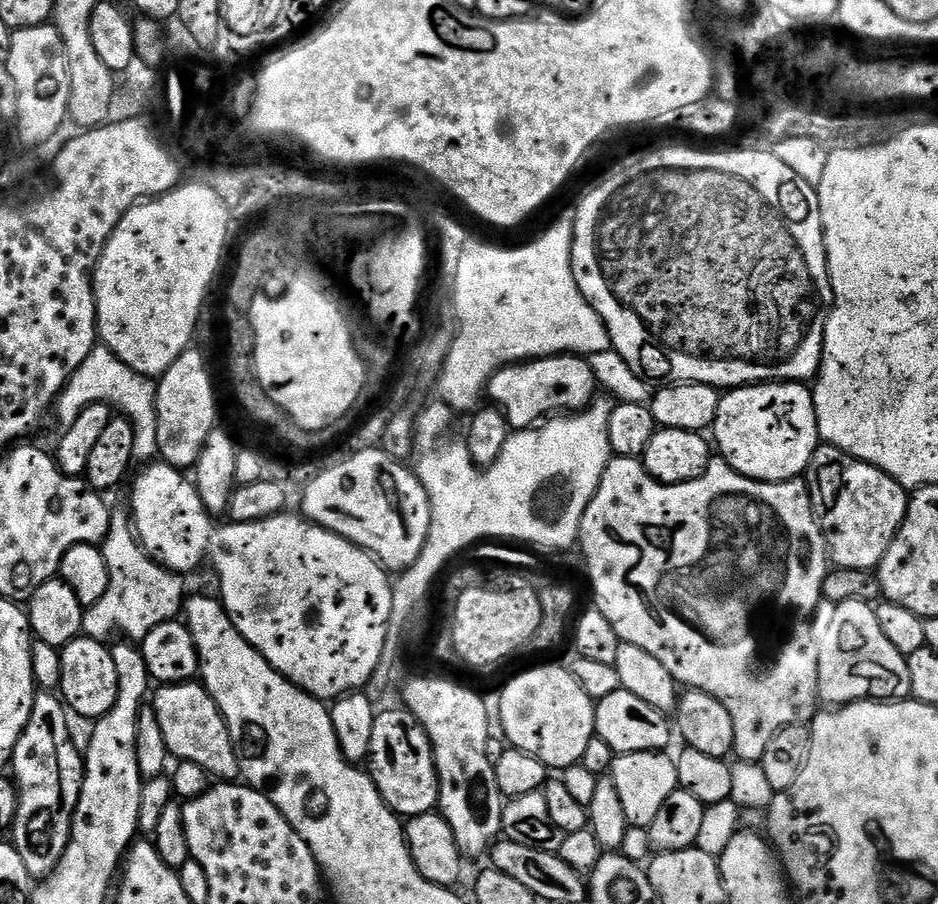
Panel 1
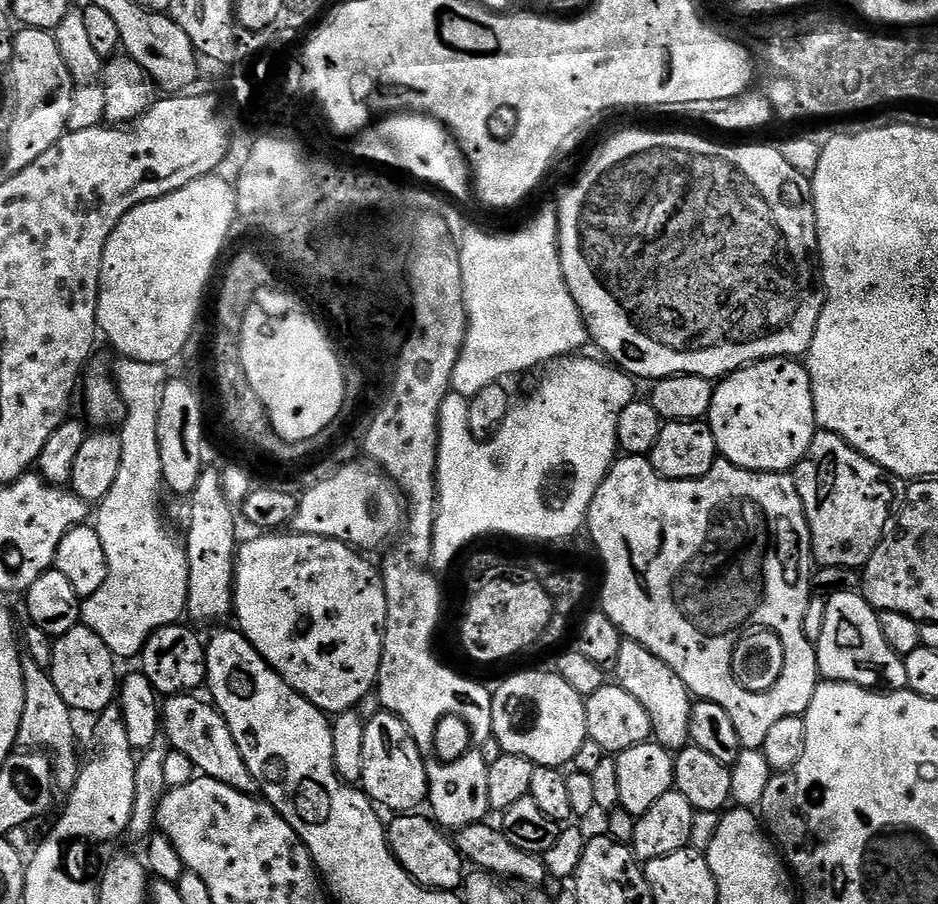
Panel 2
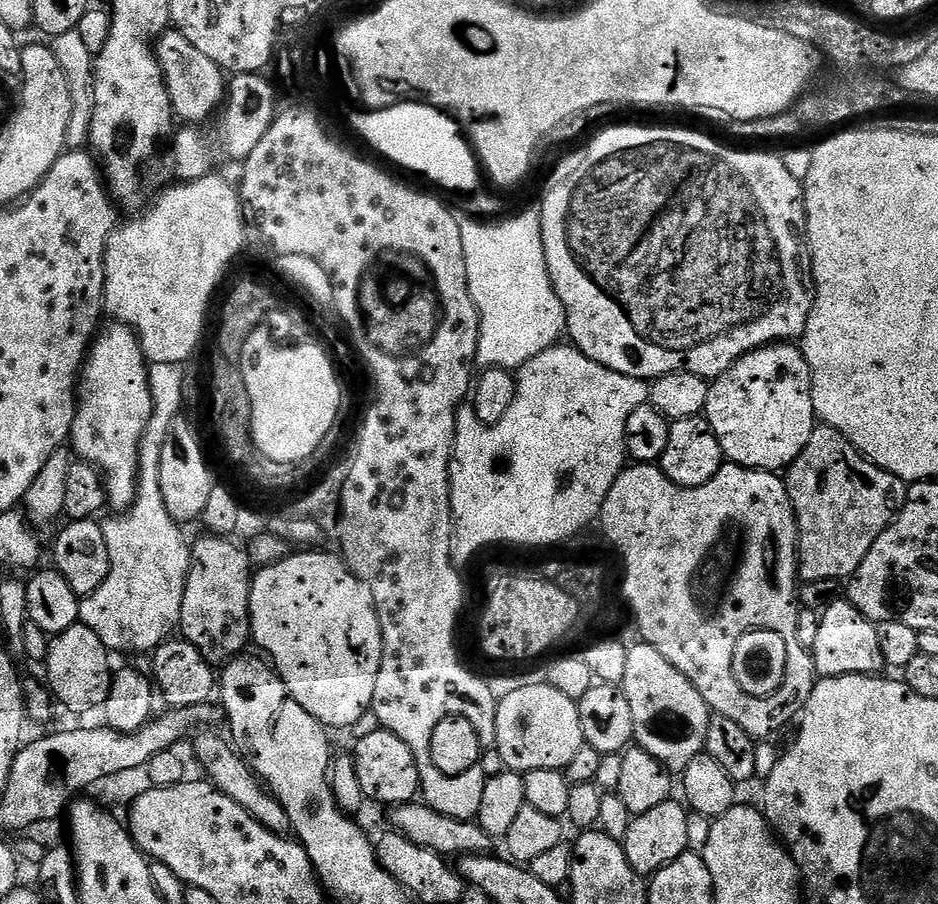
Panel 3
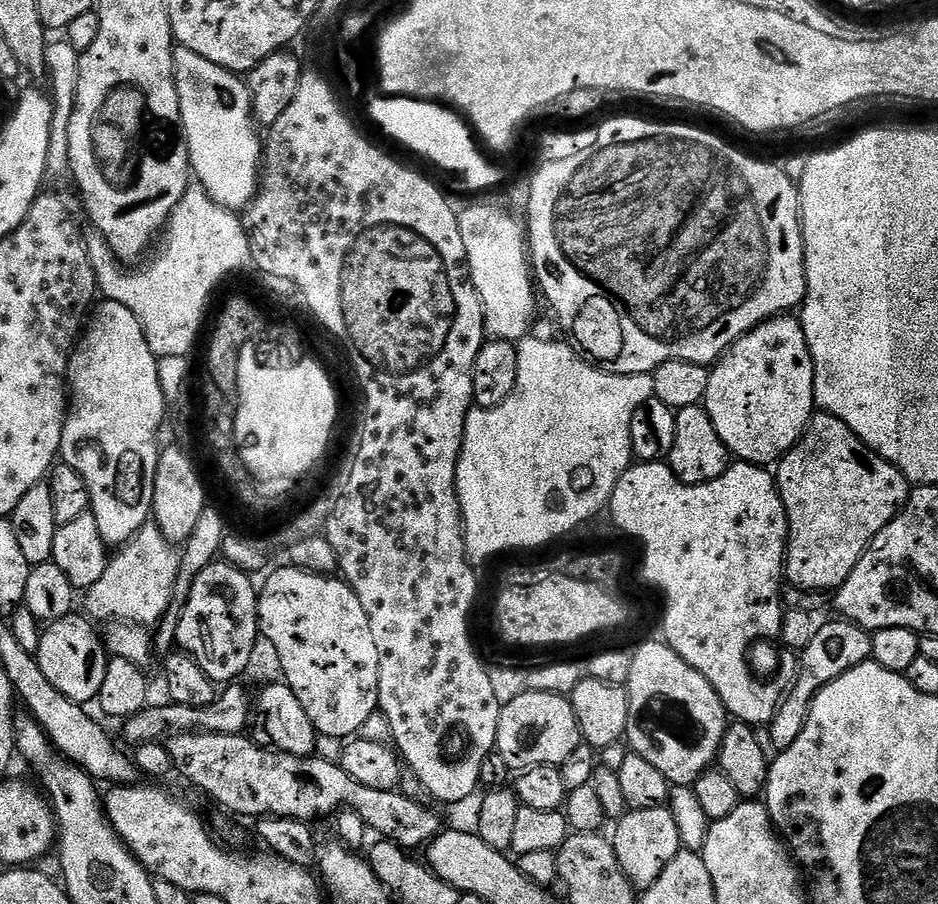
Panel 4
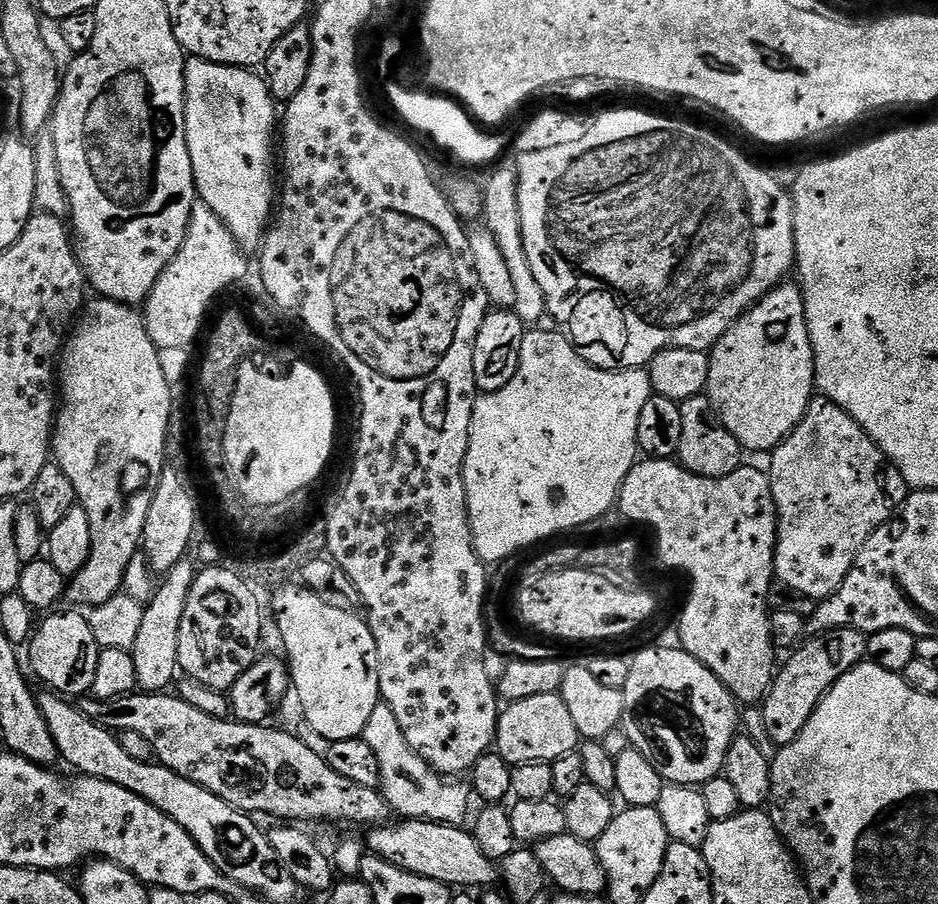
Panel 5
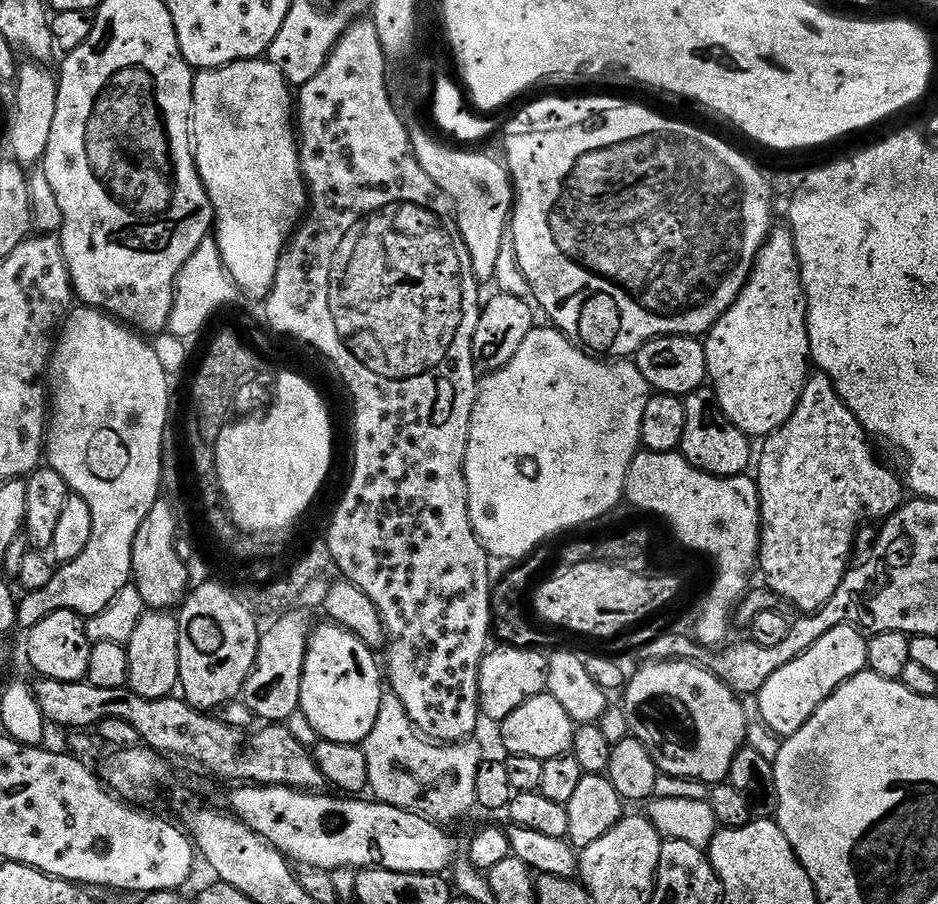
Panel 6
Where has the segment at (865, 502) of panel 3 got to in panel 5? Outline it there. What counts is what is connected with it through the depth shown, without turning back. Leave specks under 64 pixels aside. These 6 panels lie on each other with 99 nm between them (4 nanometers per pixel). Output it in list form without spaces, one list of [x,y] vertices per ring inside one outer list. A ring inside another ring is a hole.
[[[823,398],[813,399],[806,410],[806,414],[802,418],[802,422],[798,422],[798,426],[794,431],[790,433],[778,447],[772,449],[770,459],[772,459],[772,468],[770,467],[772,497],[776,503],[775,579],[779,581],[779,583],[790,586],[790,590],[798,590],[798,594],[806,594],[811,600],[819,602],[828,596],[834,595],[838,590],[838,586],[842,586],[842,582],[846,578],[846,574],[850,574],[850,566],[854,566],[854,562],[858,558],[862,546],[866,546],[868,539],[871,538],[884,523],[892,519],[892,517],[900,511],[904,501],[907,500],[910,495],[909,489],[902,486],[899,479],[883,480],[886,461],[882,450],[865,434],[862,430],[862,426],[858,426],[858,422],[854,422],[854,418],[850,418],[850,414],[846,414],[846,410],[842,410],[833,400],[825,400]]]

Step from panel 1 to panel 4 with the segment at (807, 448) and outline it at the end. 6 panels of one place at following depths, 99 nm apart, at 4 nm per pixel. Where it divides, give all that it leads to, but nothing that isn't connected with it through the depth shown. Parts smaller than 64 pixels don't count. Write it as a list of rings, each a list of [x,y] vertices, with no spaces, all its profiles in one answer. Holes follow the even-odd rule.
[[[792,314],[773,316],[734,341],[709,371],[702,407],[708,411],[710,422],[714,422],[718,438],[737,461],[768,466],[785,456],[808,429],[816,408],[814,362],[799,319]]]

